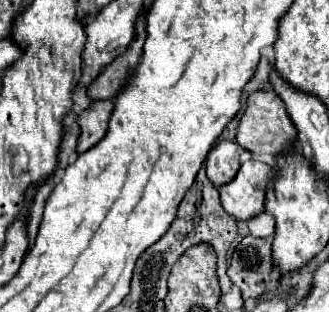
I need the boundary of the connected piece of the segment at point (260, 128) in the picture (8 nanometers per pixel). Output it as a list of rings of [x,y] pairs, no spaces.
[[[257,90],[257,92],[249,94],[249,98],[247,98],[247,108],[239,120],[235,138],[253,156],[267,156],[267,154],[279,156],[281,150],[287,148],[287,144],[291,144],[297,138],[297,130],[289,118],[281,98],[275,92]]]

